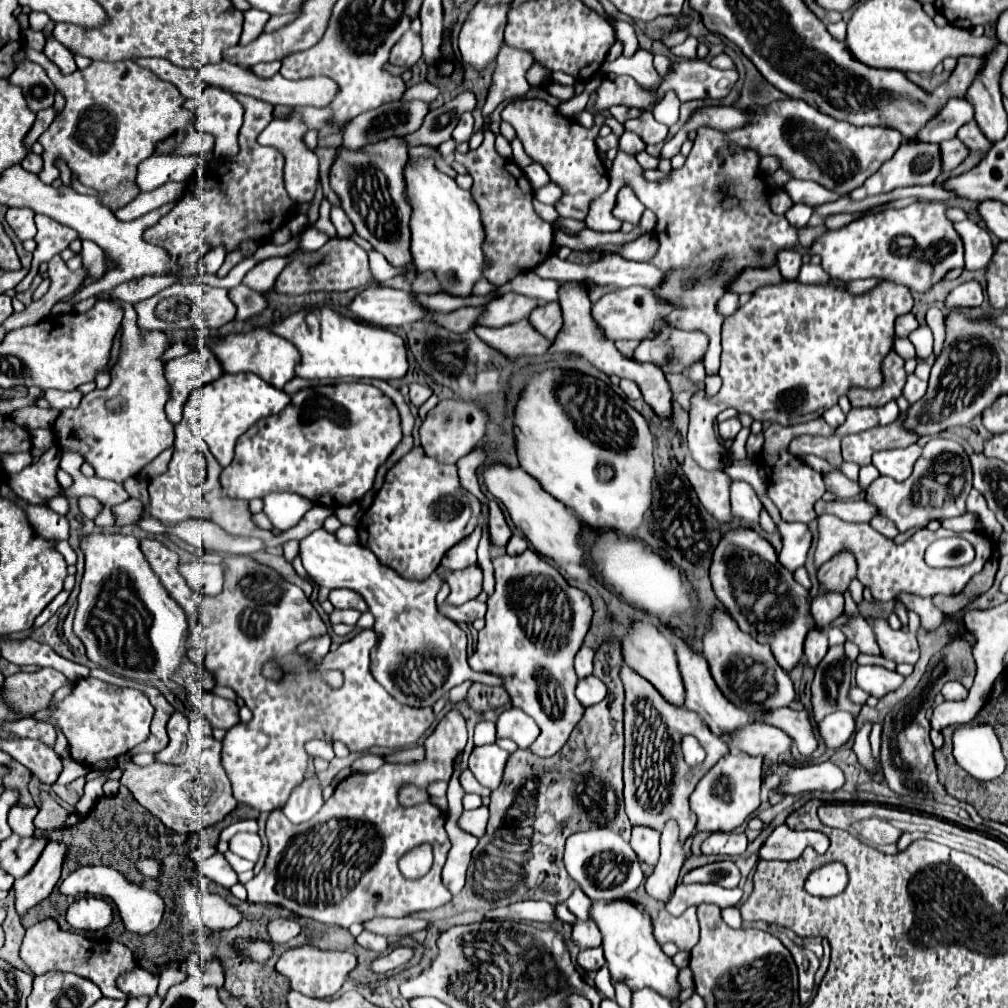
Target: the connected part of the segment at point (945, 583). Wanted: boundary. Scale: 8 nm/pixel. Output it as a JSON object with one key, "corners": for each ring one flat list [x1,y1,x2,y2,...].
{"corners":[[828,514,818,516,816,520,818,520,818,546,814,552,814,566,820,568,824,562,828,562,838,552,848,550,850,554,854,554,856,564,858,564,856,578,862,582,862,586,870,588,874,600,878,602,888,602,902,592,924,596,924,598,928,594,960,594,964,586,970,582,970,578,982,570,982,566,994,552,994,542,990,542,990,538,986,538,982,532,962,532,960,536,966,538,974,546,976,558,970,564,958,566,958,568,930,568,924,562,924,550,928,542,936,538,944,538,944,536,956,536,954,532,940,528,938,532,928,534,928,530,920,530,904,544,894,544,892,540,878,534,869,523,842,522]]}

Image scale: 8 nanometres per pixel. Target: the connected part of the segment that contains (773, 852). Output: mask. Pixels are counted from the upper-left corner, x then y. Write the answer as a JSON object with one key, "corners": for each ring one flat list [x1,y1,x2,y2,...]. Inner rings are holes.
{"corners":[[786,824,778,826,758,852,760,860,796,860,802,856,804,848,812,846,818,854,828,850,828,838,820,832,794,832]]}

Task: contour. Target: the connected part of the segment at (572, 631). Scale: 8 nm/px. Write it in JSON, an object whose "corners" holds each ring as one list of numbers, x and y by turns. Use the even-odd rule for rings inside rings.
{"corners":[[530,548,520,556,502,554,492,564,496,590,488,598,486,626,478,634,478,648,468,658,468,664,474,672,502,678,512,706,532,716,542,730,540,744,532,744,528,750,540,758,550,758,562,750,570,732,584,716,584,706,574,696,578,682,574,656,590,626,590,598,582,590,572,588,554,566],[540,630,546,630,546,640],[548,684,556,684,556,696,548,698,550,710,546,710,542,696,542,686]]}

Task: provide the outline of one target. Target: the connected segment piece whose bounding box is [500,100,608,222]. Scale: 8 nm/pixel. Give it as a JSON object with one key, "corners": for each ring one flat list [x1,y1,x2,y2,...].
{"corners":[[544,100,512,102,504,106,500,116,504,122,508,122,516,130,518,140,522,142,526,154,534,162,542,164,544,170,550,174,552,182,564,190,560,202,556,202,554,206,556,212,562,218,574,218,574,220,584,222,590,202,608,190,606,168,596,148,596,136,598,136,598,130,604,126,606,118,602,114,594,114,594,126,584,128,574,118,562,116,558,108,552,108]]}

